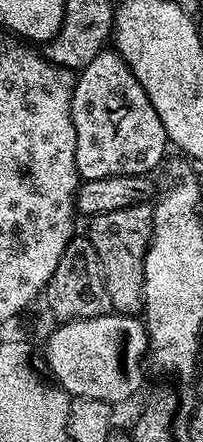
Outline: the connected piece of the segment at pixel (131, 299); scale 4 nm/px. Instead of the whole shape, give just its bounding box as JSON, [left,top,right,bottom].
[86,202,152,315]

